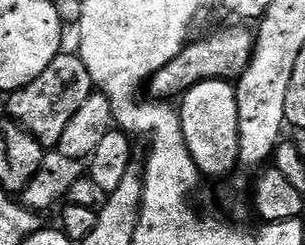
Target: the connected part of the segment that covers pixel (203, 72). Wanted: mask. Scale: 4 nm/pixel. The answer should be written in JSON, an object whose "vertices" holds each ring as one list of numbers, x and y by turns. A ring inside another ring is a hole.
{"vertices":[[249,26,222,27,214,35,204,39,187,42,182,52,172,59,164,69,160,69,148,81,148,95,154,101,174,101,187,91,209,79,236,81,252,61,255,32]]}

